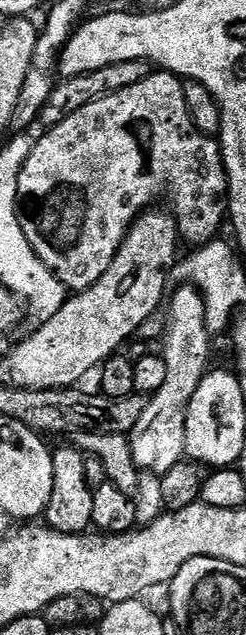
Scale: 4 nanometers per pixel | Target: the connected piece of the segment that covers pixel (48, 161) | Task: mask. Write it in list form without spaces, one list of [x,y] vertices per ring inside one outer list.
[[[157,70],[150,74],[143,82],[135,86],[127,86],[127,90],[119,90],[100,100],[91,102],[91,106],[83,106],[67,118],[59,130],[49,130],[45,136],[37,136],[31,154],[25,159],[24,166],[17,179],[17,220],[21,223],[23,234],[27,242],[33,247],[33,252],[47,266],[47,270],[57,279],[70,293],[76,294],[85,288],[89,288],[103,274],[107,274],[107,266],[115,258],[121,243],[125,241],[125,235],[129,233],[134,220],[146,211],[156,200],[169,200],[170,209],[177,208],[175,219],[177,231],[182,241],[190,240],[193,246],[209,244],[218,239],[221,223],[227,220],[227,205],[229,203],[229,179],[225,177],[225,161],[221,158],[221,145],[216,139],[210,138],[197,131],[190,118],[187,104],[185,102],[185,84],[172,72]]]

